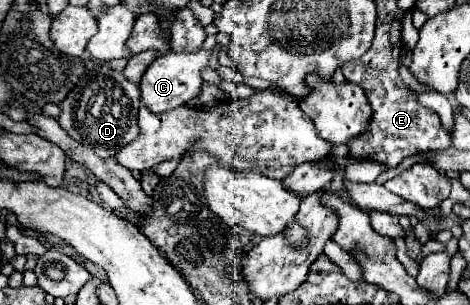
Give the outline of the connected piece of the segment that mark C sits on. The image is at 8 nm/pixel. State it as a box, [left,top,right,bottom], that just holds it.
[139,50,211,112]

